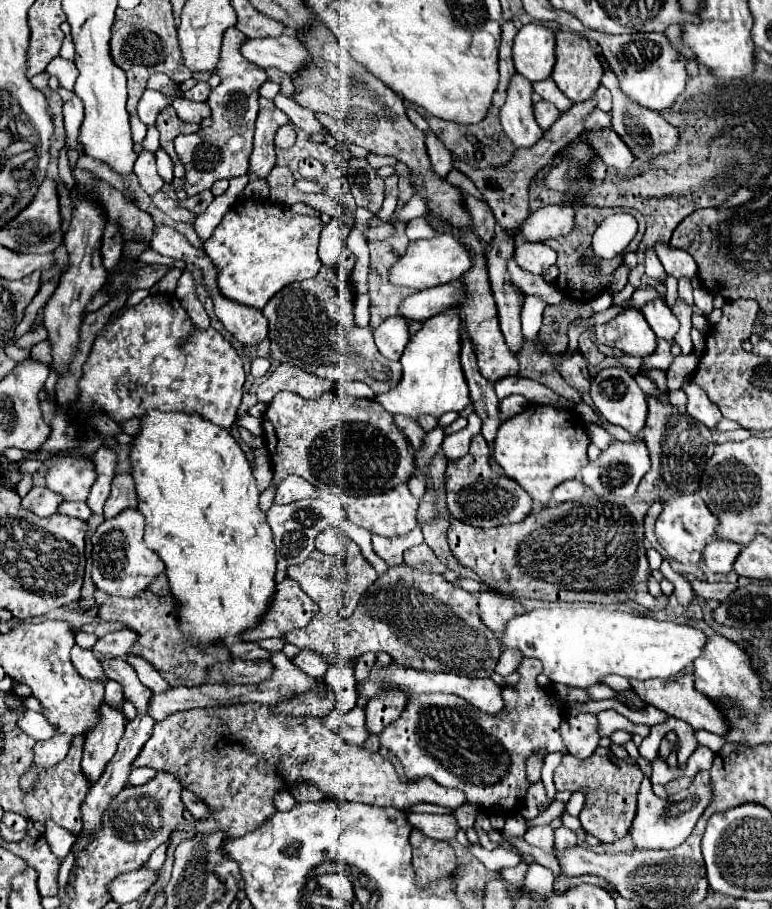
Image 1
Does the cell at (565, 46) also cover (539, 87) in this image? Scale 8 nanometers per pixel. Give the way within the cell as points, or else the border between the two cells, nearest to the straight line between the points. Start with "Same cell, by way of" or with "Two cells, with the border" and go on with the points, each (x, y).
Two cells, with the border (551, 77), (553, 78), (555, 85), (558, 86), (558, 88), (568, 98), (570, 98), (572, 102), (575, 103)

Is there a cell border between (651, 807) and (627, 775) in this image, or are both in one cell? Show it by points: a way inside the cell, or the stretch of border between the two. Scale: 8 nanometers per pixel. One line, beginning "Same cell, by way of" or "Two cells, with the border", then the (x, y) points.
Two cells, with the border (631, 829), (637, 812), (638, 792), (643, 780), (643, 776)

